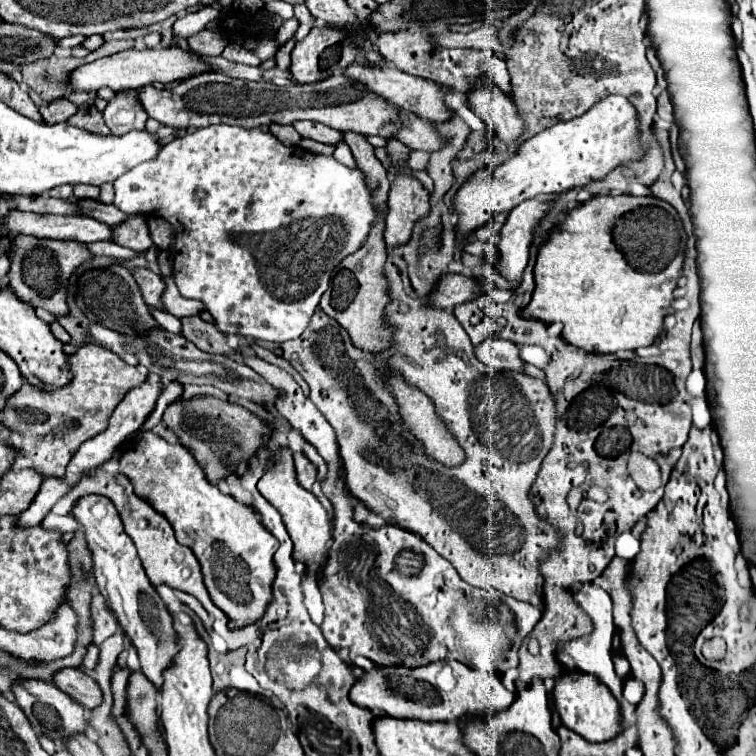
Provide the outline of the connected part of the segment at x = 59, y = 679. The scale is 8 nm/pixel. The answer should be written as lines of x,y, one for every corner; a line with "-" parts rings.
62,669
54,675
54,685
68,693
74,701
82,703
86,709
96,709
102,703
102,691
96,681
92,681
80,669

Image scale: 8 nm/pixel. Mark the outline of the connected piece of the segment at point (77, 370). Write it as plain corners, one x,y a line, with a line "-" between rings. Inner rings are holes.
98,345
80,347
76,355
70,355
70,363
74,375
72,383
52,393
34,391
28,383
24,383
22,391
14,395
14,403
2,411
6,415
6,427
12,427
12,433
26,435
20,451
32,459
34,469
44,469
46,477
62,477
72,453
86,439
104,431
106,419
110,419
110,411
114,411
114,407
122,401
122,395
126,395
130,387
142,383
142,379
148,375
144,369
126,365
116,353
-
32,429
36,429
34,443

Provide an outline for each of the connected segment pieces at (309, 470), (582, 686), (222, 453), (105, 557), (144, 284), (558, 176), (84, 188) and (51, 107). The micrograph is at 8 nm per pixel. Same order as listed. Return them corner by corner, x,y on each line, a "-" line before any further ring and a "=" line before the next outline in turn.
294,453
294,467
296,467
296,475
298,475
298,483
310,491
312,485
316,483
316,471
312,467
312,463
302,455
302,453
=
568,673
556,679
554,685
554,699
556,699
556,709
562,717
562,723
576,731
580,737
584,737
590,743
604,743
622,733
622,713
620,713
620,703
614,699
614,695
598,683
592,675
578,673
578,679
572,681
=
198,395
194,399
178,399
166,407
162,421
178,437
178,441
192,451
194,459
204,465
206,479
218,485
230,473
242,475
250,459
266,447
270,439
268,427
258,415
234,401
222,401
208,395
=
86,495
74,503
74,517
84,527
84,537
88,547
92,549
94,565
106,577
106,591
110,607
122,627
122,631
130,637
132,645
136,647
140,671
144,677
160,691
164,677
162,673
174,663
174,657
180,651
178,635
174,631
174,619
166,609
164,601
156,593
156,589
146,579
142,565
138,563
138,555
134,551
134,543
122,531
122,521
118,519
118,511
114,505
102,495
=
134,269
134,279
140,285
140,291
144,295
144,301
160,311
166,311
164,303
162,303
162,293
166,289
166,283
160,275
156,275
152,269
=
608,95
594,103
582,117
560,121
550,129
524,141
514,157
498,165
492,175
480,171
472,175
456,193
454,209
458,215
456,231
466,233
484,225
492,215
512,211
530,197
550,197
604,179
612,169
644,159
640,141
640,119
634,105
622,95
=
74,185
74,199
98,199
100,187
96,185
=
56,99
56,101
50,101
48,105
42,105
38,111
46,125
50,125
50,123
54,125
58,121
68,121
78,111
78,107
66,99

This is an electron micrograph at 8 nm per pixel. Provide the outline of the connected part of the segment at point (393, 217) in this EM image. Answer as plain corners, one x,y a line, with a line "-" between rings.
402,167
404,175
398,175
388,193
388,217
384,227
386,247
398,247
410,241
414,223
428,215
430,195
420,181
410,177
410,169

